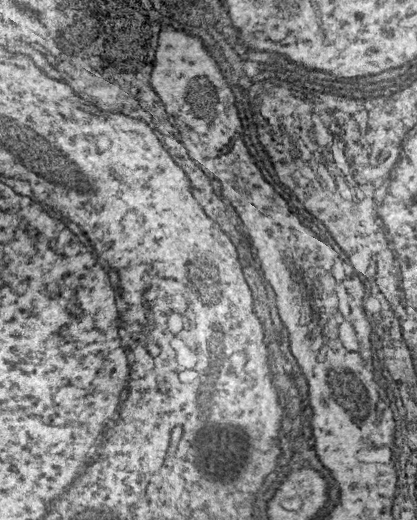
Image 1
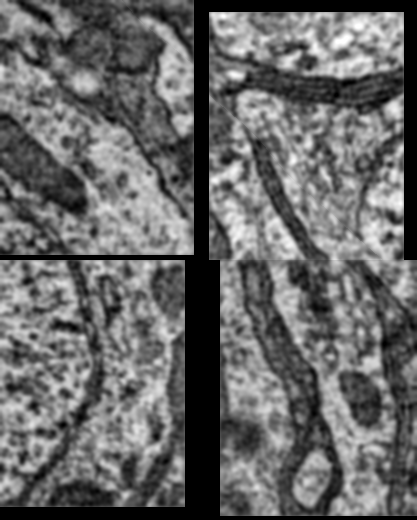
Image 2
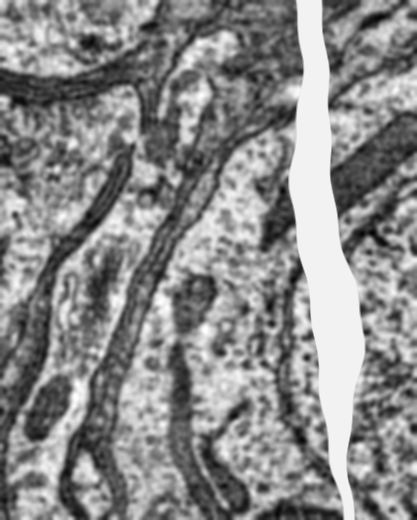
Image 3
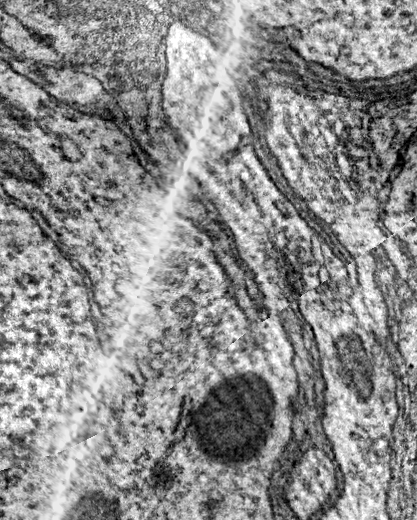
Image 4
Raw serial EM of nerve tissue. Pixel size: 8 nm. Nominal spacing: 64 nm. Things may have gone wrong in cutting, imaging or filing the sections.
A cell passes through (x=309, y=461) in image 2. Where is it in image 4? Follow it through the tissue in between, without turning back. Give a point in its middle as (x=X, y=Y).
(x=313, y=478)

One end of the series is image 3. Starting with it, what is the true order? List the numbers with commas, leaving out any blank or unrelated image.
3, 2, 1, 4

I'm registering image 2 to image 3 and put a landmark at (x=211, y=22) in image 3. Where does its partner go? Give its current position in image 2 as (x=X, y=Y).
(x=152, y=12)

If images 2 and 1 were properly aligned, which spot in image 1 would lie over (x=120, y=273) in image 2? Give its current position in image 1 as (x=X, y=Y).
(x=155, y=268)

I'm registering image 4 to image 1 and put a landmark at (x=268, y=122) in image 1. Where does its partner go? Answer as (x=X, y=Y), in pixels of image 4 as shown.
(x=272, y=124)

